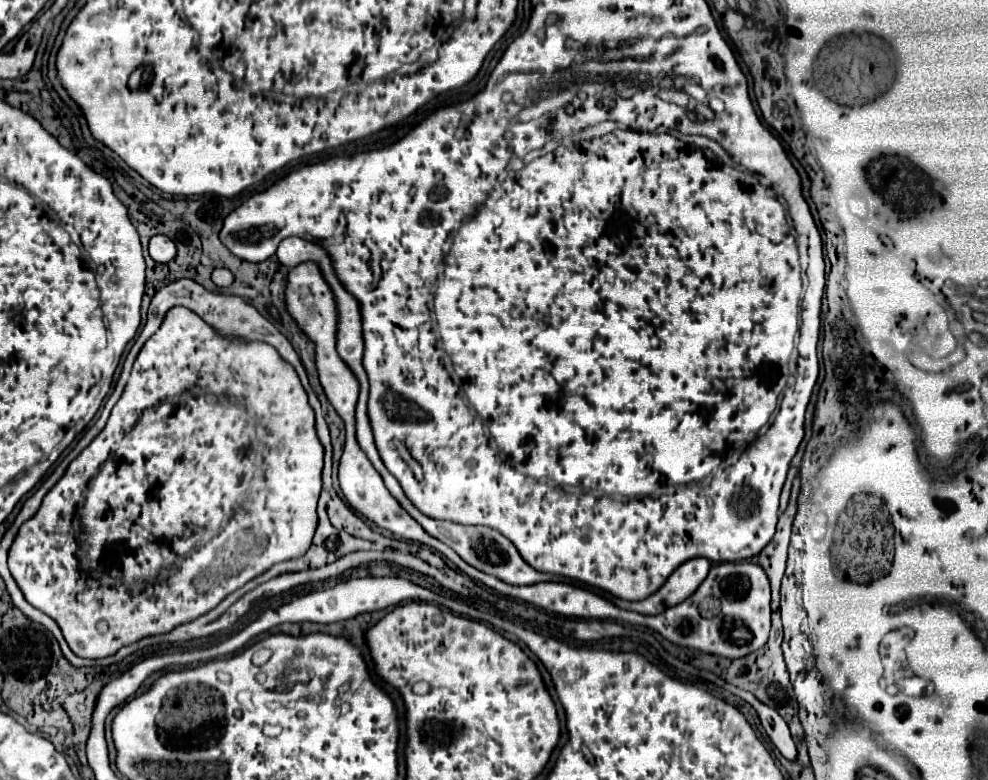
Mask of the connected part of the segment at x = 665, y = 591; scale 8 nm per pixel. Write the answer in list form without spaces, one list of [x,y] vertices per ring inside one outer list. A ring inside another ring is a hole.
[[[696,557],[686,561],[684,565],[680,565],[680,569],[676,569],[676,573],[672,573],[672,577],[668,577],[668,581],[652,597],[646,597],[644,601],[624,601],[618,597],[610,597],[610,599],[622,609],[638,611],[644,615],[658,615],[664,609],[688,599],[706,579],[710,565],[712,563],[706,557]]]

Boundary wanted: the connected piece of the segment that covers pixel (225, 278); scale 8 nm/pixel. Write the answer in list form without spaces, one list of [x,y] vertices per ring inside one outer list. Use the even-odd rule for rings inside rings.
[[[214,269],[212,271],[212,281],[218,285],[218,287],[228,287],[228,285],[232,285],[232,281],[234,281],[234,275],[228,271],[228,269]]]

